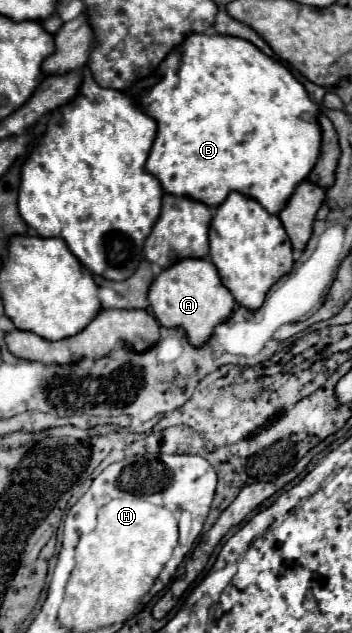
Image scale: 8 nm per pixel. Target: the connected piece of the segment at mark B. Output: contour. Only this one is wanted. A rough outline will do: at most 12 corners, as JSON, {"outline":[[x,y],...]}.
{"outline":[[191,34],[139,102],[145,168],[279,214],[321,108],[235,36]]}

